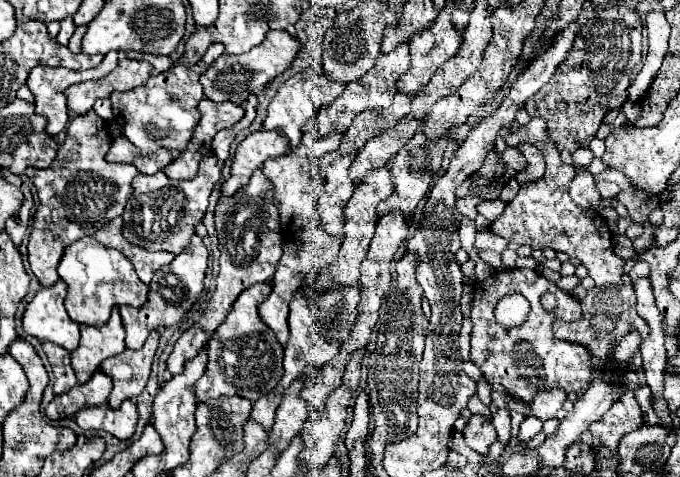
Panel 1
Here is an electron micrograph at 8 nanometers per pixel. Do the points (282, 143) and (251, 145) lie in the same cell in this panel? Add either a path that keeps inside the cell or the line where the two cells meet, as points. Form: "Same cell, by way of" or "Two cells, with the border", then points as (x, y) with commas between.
Same cell, by way of (266, 148)

